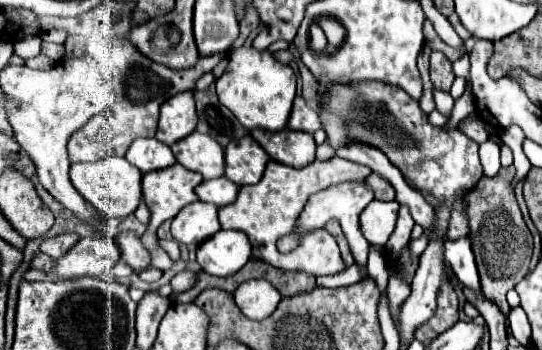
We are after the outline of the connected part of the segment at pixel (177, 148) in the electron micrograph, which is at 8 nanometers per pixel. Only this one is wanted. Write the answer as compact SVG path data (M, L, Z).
M193 131L185 139L173 143L171 151L183 167L201 173L203 179L215 179L223 175L225 169L223 147L199 131Z

